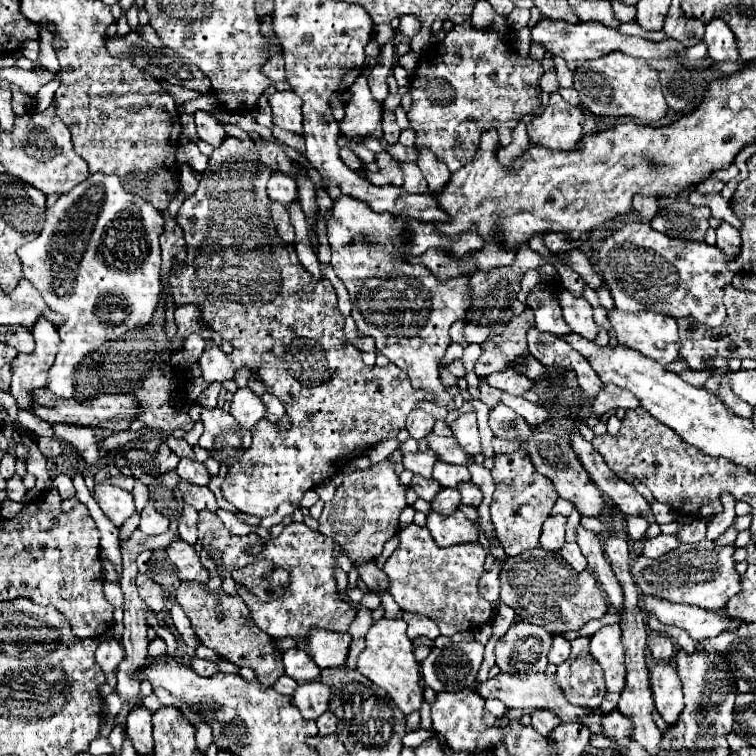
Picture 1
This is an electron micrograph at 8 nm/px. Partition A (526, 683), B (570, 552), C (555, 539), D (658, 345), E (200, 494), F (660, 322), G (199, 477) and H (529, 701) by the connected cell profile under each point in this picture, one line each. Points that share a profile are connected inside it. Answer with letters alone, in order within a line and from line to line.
A H
B
C
D F
E
G

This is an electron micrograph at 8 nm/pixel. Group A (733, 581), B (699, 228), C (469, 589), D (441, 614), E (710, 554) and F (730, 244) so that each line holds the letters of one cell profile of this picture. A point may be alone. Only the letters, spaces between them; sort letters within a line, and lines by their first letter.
A E
B
C D
F

